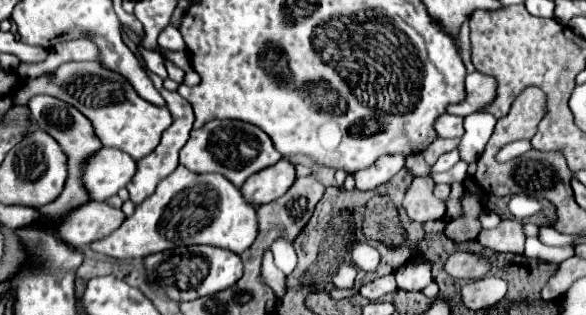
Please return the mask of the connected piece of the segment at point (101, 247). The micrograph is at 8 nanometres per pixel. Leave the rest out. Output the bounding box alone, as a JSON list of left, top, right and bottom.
[90,165,256,259]

